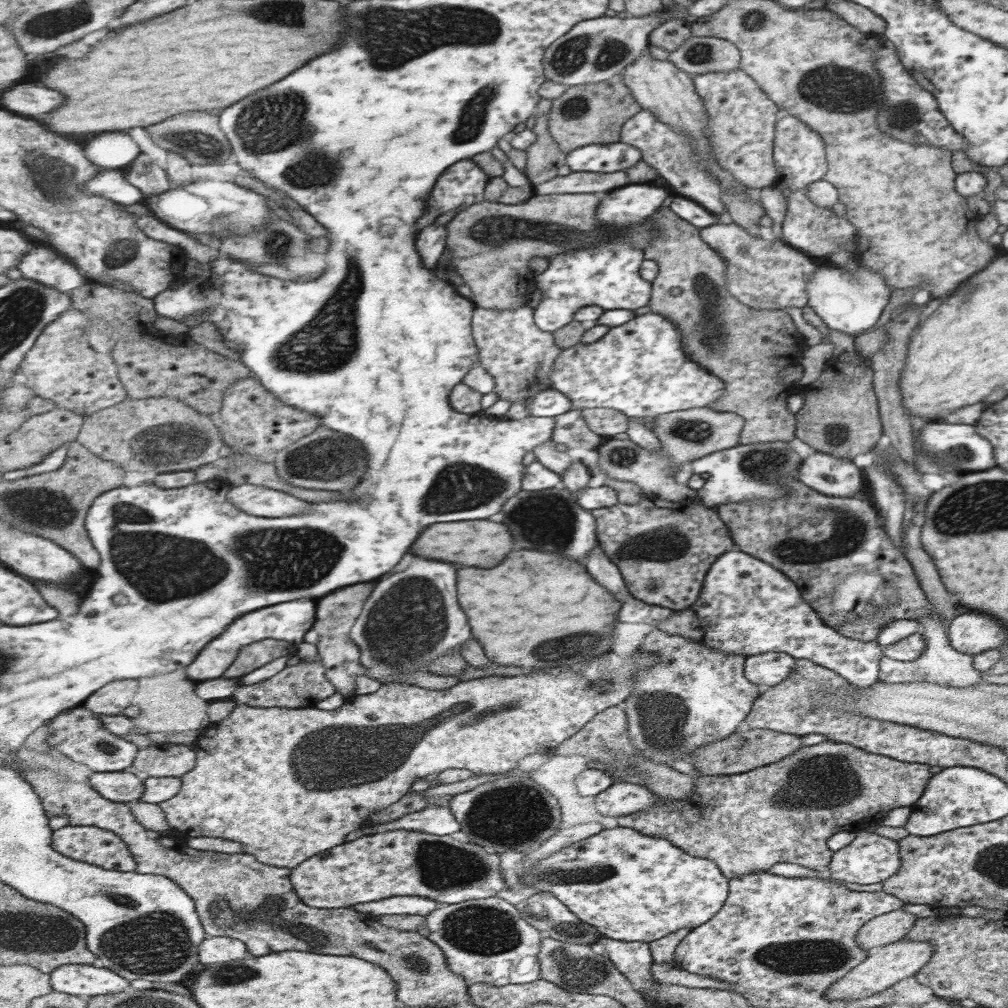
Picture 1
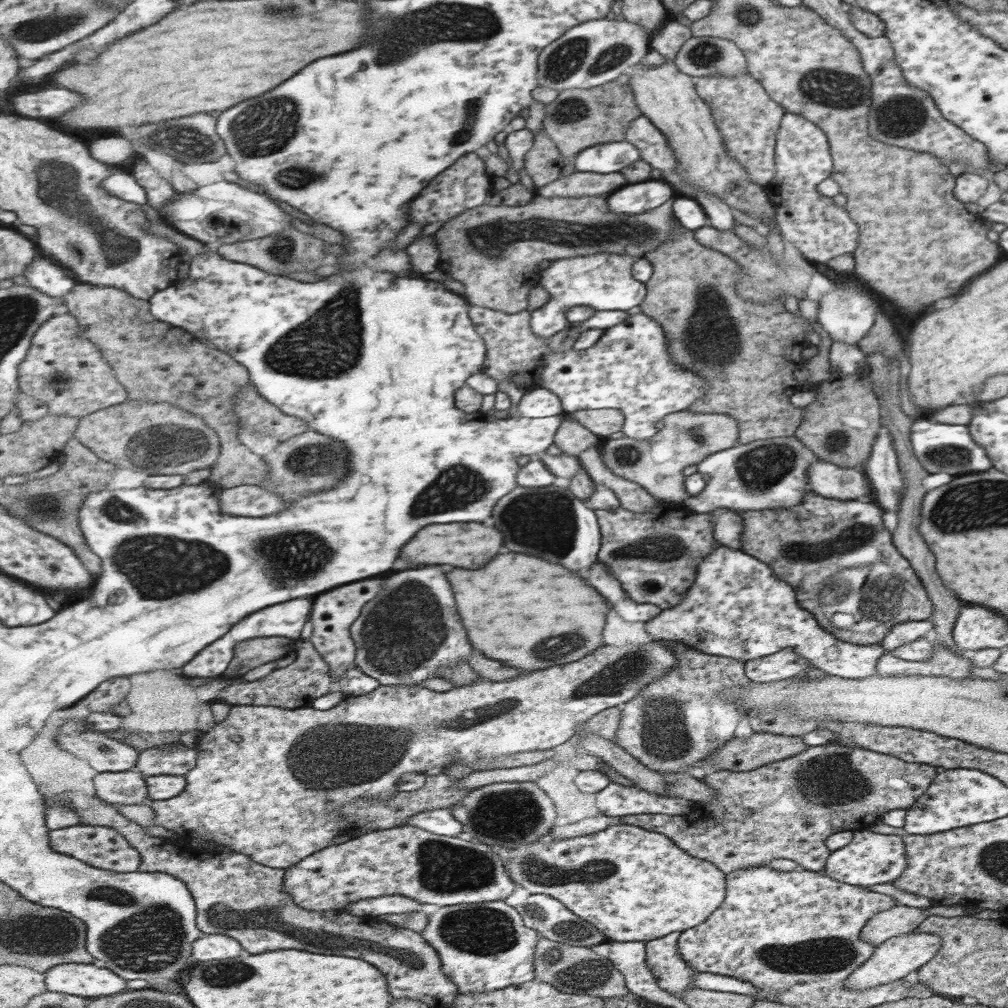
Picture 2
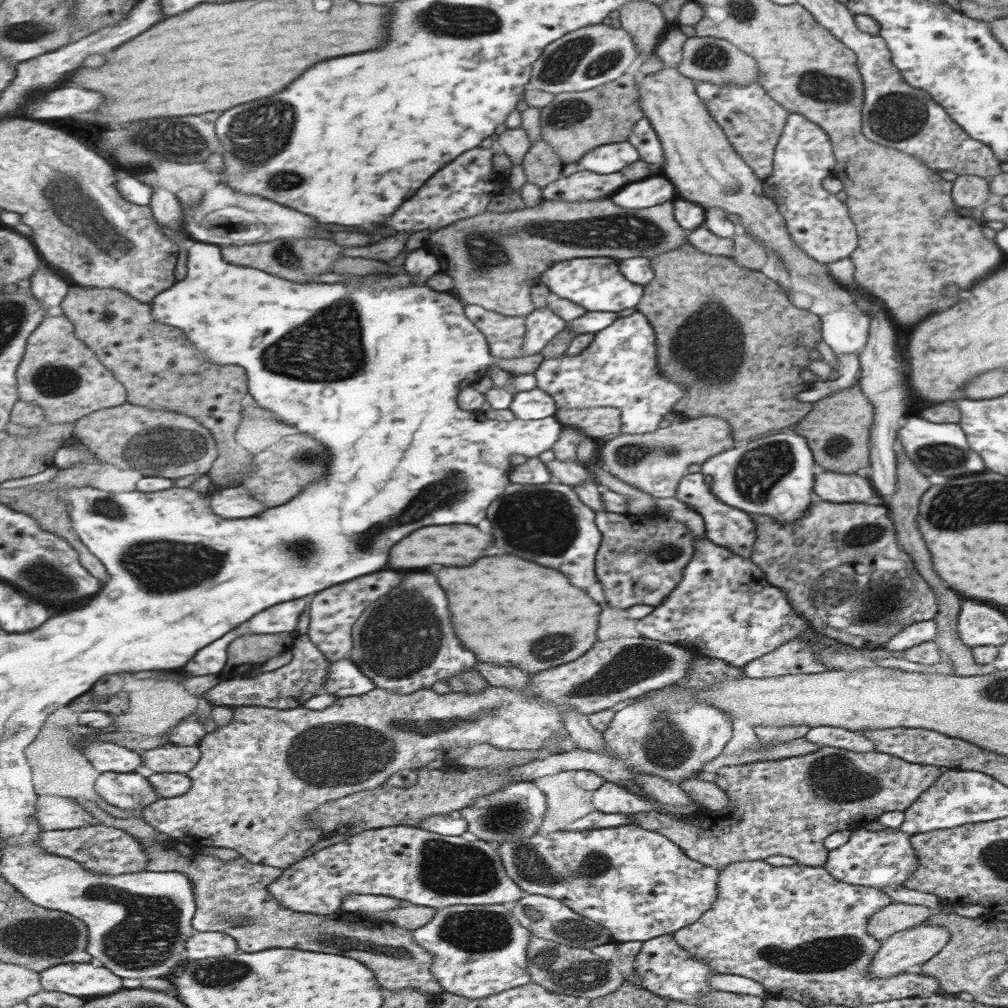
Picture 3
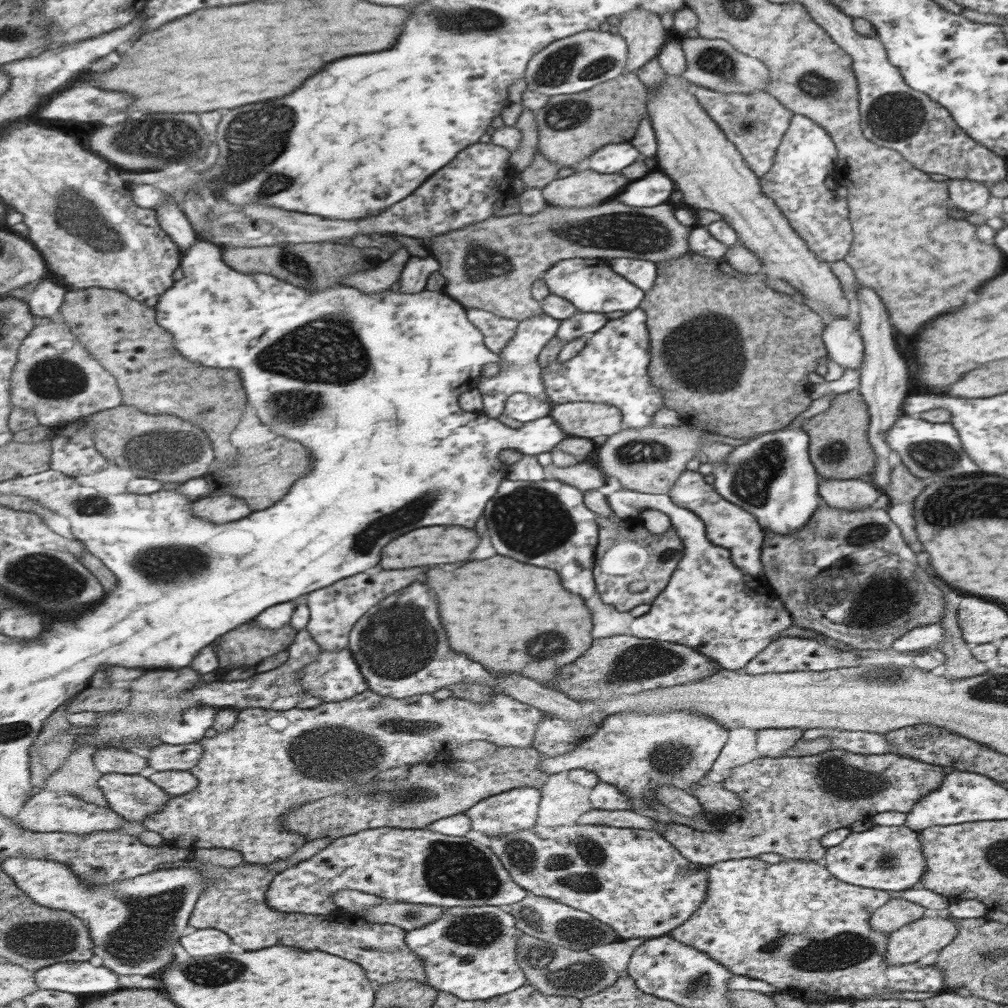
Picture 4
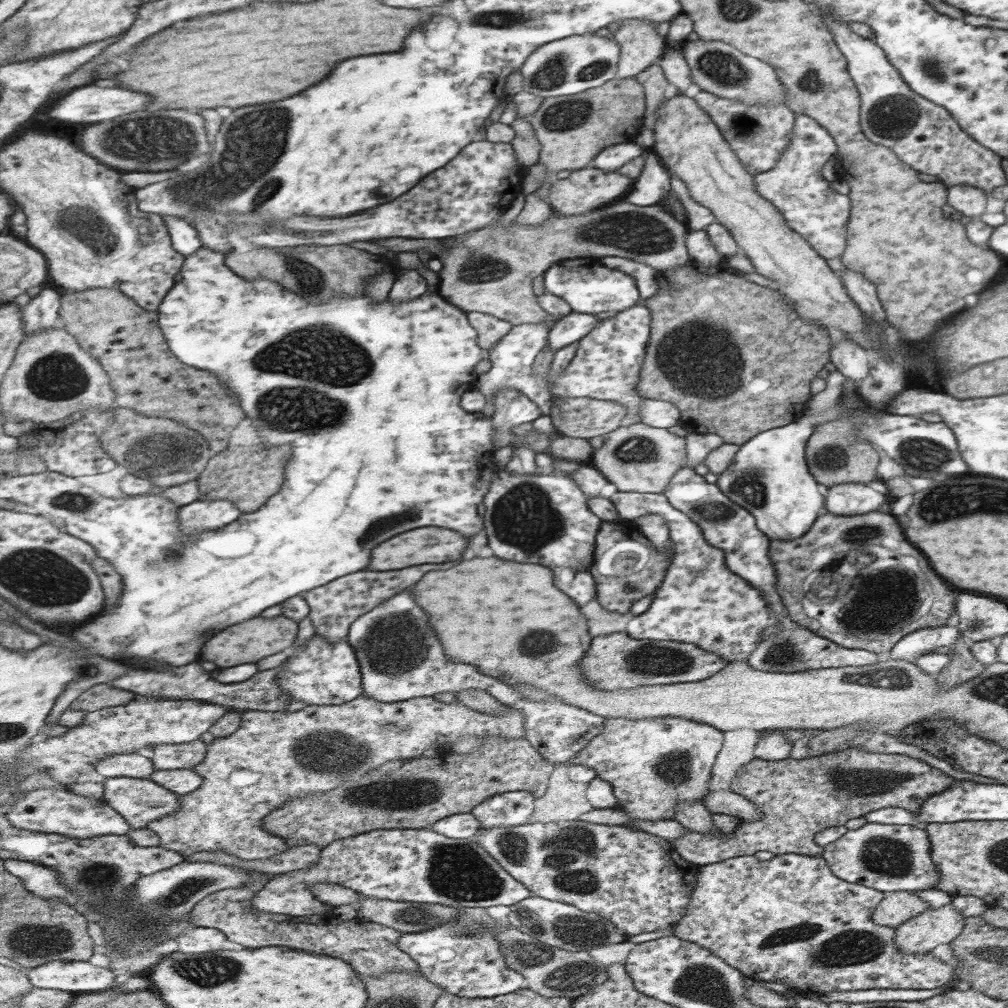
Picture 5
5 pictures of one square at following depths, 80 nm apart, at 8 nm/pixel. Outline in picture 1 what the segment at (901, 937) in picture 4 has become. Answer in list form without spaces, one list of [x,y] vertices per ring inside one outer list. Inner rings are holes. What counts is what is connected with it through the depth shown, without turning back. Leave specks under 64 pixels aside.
[[[901,939],[876,947],[862,960],[861,964],[854,966],[849,973],[835,982],[827,990],[825,997],[829,997],[830,1000],[857,1000],[873,996],[907,976],[914,976],[930,960],[931,953],[933,953],[933,946],[926,939]]]

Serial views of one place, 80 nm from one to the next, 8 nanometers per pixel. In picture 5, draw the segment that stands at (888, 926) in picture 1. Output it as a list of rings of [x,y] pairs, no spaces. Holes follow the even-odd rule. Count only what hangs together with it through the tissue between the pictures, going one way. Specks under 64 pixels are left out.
[[[895,891],[880,897],[873,913],[873,922],[879,926],[896,927],[917,916],[928,907],[909,891]]]

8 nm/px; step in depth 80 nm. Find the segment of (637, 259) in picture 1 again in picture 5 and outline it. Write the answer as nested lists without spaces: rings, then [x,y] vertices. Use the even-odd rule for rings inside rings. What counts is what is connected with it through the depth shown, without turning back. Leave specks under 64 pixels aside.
[[[579,257],[561,261],[544,273],[546,292],[566,300],[575,313],[597,314],[597,312],[621,312],[641,301],[637,283],[629,274],[602,266],[598,258]],[[545,323],[514,325],[495,346],[489,348],[492,369],[479,376],[474,386],[486,395],[486,410],[483,414],[492,418],[495,415],[494,398],[503,388],[516,388],[534,400],[541,408],[542,415],[551,415],[555,397],[548,389],[546,377],[540,378],[534,373],[534,364],[539,353],[548,346],[549,335],[553,326]]]

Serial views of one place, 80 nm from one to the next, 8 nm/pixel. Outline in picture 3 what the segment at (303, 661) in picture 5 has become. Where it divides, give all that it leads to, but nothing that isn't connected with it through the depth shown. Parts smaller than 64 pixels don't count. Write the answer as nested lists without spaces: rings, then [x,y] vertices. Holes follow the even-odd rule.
[[[344,658],[335,662],[330,661],[324,688],[328,694],[345,698],[370,693],[377,689],[377,684],[363,674],[358,663]]]

